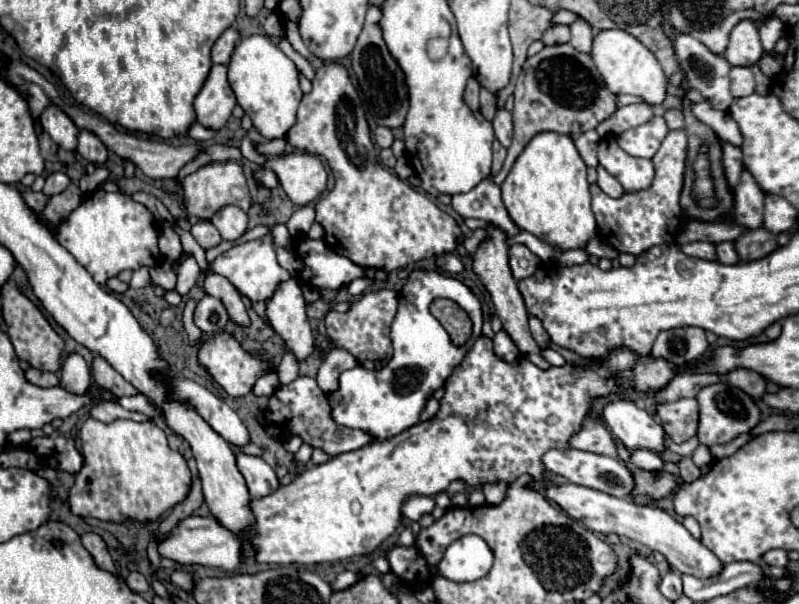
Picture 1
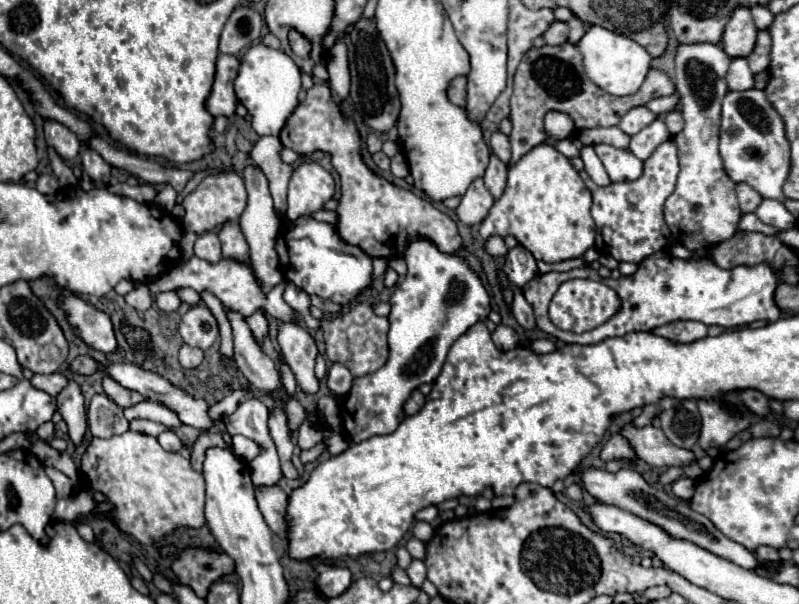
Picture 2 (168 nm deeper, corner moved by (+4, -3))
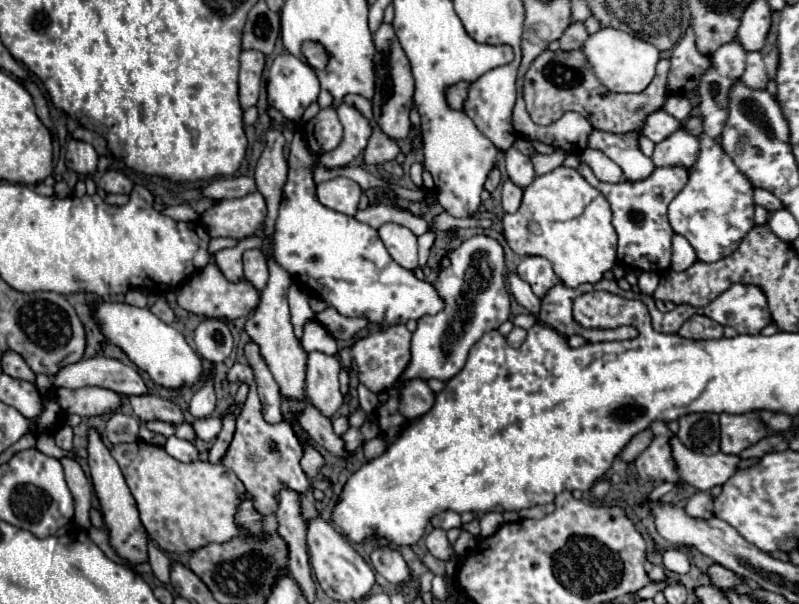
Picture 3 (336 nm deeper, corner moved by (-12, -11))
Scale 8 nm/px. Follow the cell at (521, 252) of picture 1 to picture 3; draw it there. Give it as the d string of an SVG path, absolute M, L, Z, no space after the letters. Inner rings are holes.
M526 256L518 264L516 272L520 272L520 278L532 286L538 298L542 298L552 286L560 282L552 270L552 264L542 256Z

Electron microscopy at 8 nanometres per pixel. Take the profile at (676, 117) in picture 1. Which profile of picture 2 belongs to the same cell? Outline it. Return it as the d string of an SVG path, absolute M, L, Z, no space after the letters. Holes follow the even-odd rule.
M672 110L672 112L668 112L666 118L664 118L664 122L666 122L666 126L668 126L668 130L670 130L672 136L678 134L678 132L684 128L684 118L682 118L680 110Z

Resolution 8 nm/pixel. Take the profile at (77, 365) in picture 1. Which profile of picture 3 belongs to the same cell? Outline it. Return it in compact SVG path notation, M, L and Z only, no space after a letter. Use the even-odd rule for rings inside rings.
M96 430L88 432L88 454L90 454L88 456L90 476L92 476L94 492L98 496L100 508L102 508L102 520L104 520L104 526L106 526L108 536L110 536L110 546L114 548L114 552L122 560L126 560L132 566L148 562L148 534L146 534L146 528L140 522L136 500L134 500L134 496L132 496L132 492L130 492L122 472L120 472L120 466L112 458L110 450L102 444Z

